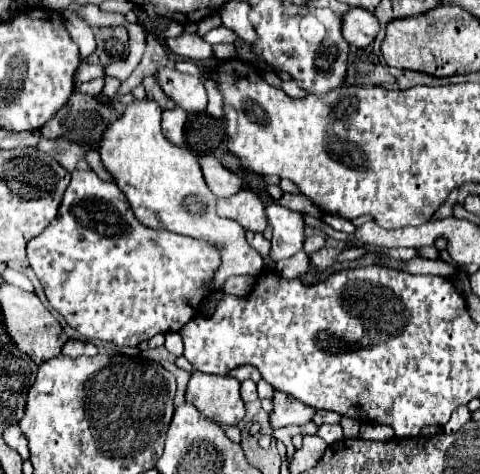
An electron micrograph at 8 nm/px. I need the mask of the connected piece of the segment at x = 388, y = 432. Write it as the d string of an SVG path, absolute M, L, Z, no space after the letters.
M361 424L359 436L363 440L389 440L393 438L393 430L387 426L377 426L377 424Z

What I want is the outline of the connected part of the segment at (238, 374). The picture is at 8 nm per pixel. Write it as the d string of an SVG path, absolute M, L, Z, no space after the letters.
M239 366L239 368L233 368L233 370L229 372L229 376L237 378L239 382L243 382L243 380L247 380L247 378L251 378L253 382L259 382L259 380L261 380L261 374L259 374L259 370L257 370L255 366Z

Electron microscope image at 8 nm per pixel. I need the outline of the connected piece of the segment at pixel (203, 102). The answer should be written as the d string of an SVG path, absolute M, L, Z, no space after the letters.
M161 66L155 78L165 96L185 112L203 112L207 108L207 92L201 78L181 74L173 66Z

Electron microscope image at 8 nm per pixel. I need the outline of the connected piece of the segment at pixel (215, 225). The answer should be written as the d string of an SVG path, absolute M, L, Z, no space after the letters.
M141 100L129 104L123 116L113 122L101 140L101 160L113 174L113 182L127 196L135 218L149 228L163 228L177 234L185 234L197 240L209 240L209 244L223 246L219 270L203 286L205 294L217 294L229 276L259 274L263 266L261 254L245 240L241 224L221 218L215 212L215 196L207 188L199 162L187 148L173 146L161 132L161 106L157 102Z

